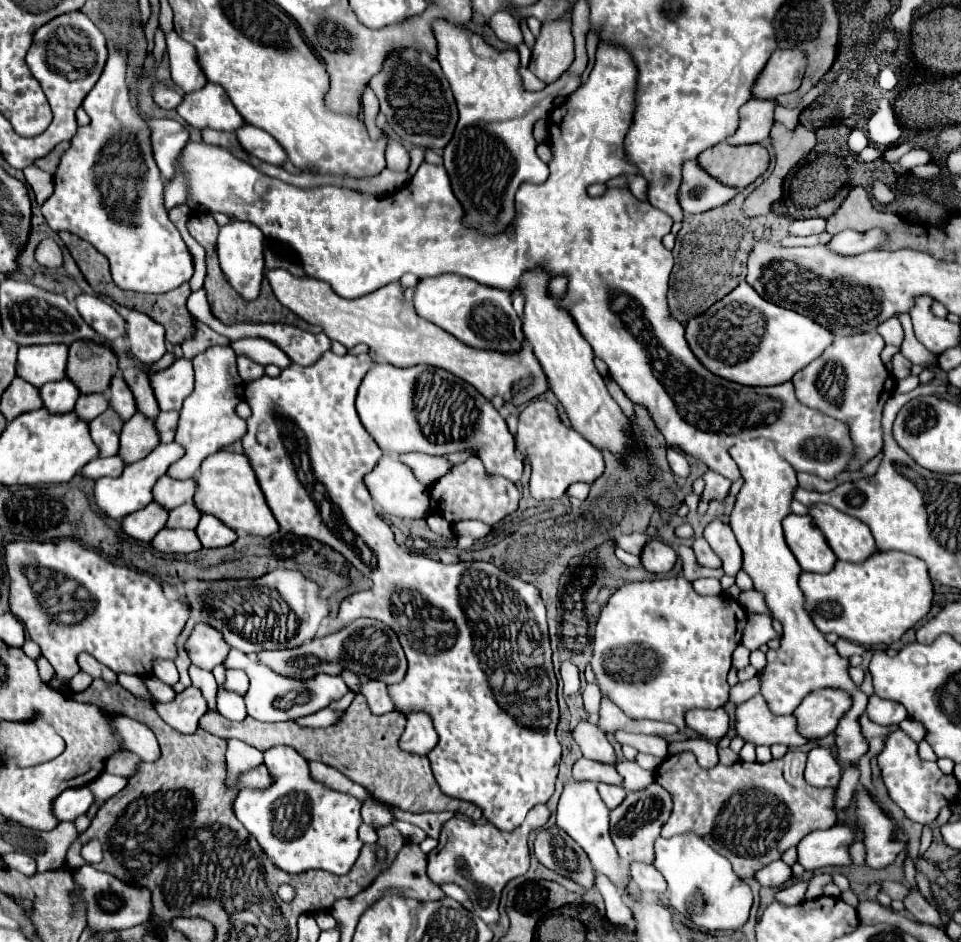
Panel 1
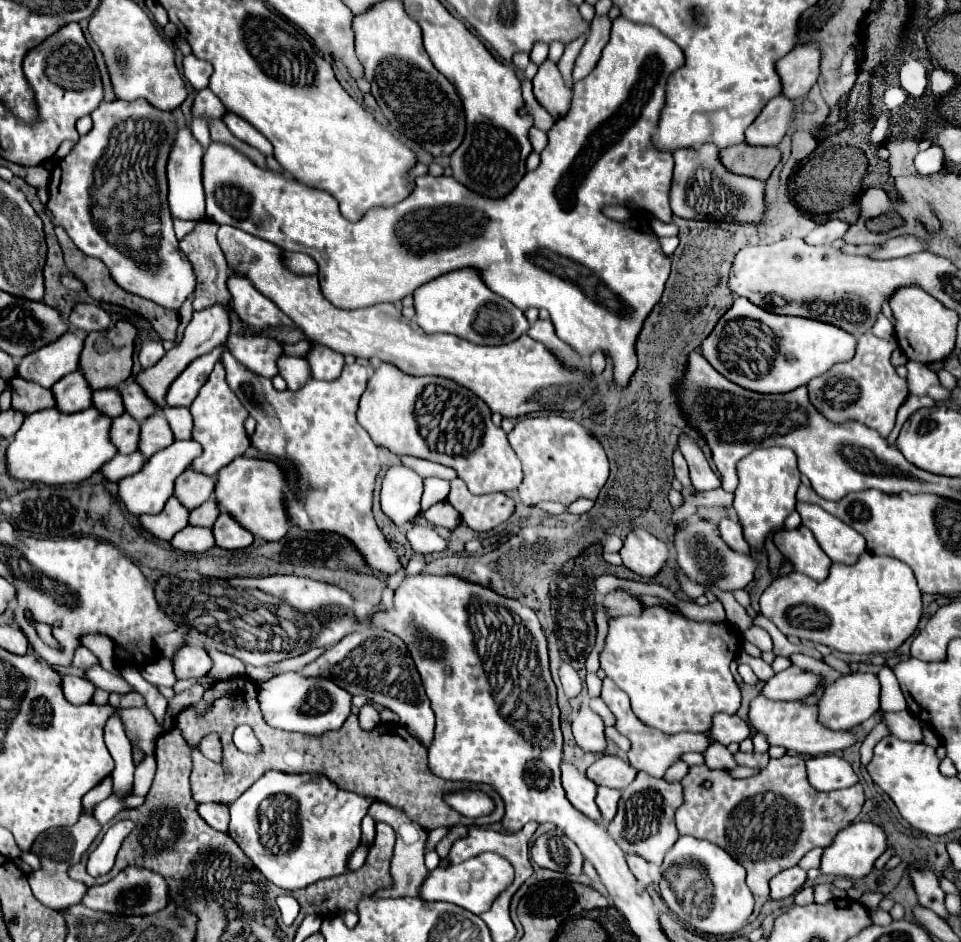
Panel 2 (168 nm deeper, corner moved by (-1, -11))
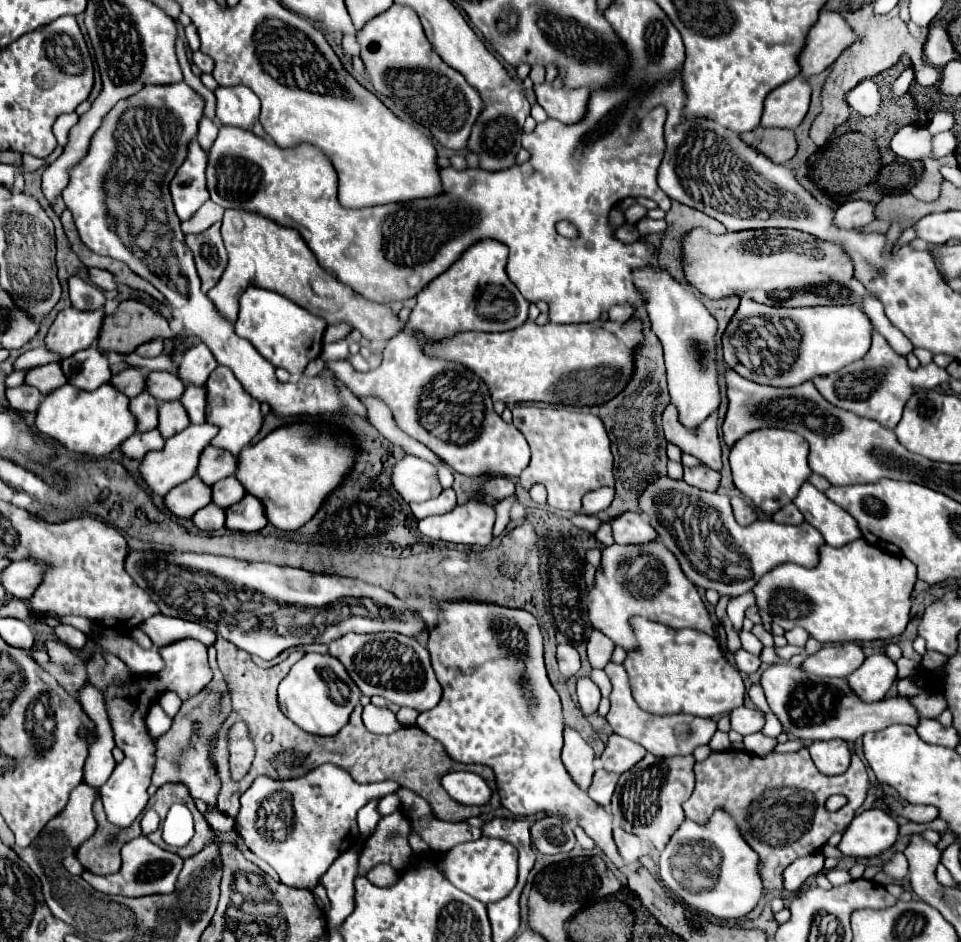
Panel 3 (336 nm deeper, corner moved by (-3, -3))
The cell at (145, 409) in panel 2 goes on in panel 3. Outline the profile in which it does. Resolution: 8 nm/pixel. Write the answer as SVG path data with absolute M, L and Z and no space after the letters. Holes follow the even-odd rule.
M148 372L146 376L146 392L162 402L178 400L182 390L182 380L178 380L172 372Z

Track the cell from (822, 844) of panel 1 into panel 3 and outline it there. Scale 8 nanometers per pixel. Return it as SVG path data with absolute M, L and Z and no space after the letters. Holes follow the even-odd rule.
M872 808L854 816L838 844L838 850L842 852L842 856L872 858L888 850L896 842L896 838L896 820L888 812Z

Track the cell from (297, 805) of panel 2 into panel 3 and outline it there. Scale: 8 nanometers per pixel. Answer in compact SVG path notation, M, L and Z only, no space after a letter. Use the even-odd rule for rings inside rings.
M322 764L316 770L308 772L300 778L290 780L276 780L270 776L258 776L254 784L240 796L240 812L236 816L236 830L244 838L246 846L264 862L268 862L280 876L280 882L294 888L308 888L312 890L324 872L332 866L332 862L340 856L340 852L350 850L354 844L356 828L356 814L364 808L370 800L384 798L392 794L400 786L392 780L384 780L378 784L358 784L346 770L334 764Z

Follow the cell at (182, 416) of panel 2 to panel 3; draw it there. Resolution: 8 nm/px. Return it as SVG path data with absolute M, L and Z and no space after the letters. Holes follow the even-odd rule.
M186 386L182 398L180 398L188 418L192 424L204 422L204 410L206 410L206 390L204 386Z

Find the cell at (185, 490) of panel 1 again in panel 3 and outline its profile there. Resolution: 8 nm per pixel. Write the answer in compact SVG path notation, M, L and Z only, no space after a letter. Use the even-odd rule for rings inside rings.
M206 446L206 450L200 456L200 464L196 468L196 476L206 484L212 486L214 482L232 476L236 470L236 456L230 452L218 450L214 446Z

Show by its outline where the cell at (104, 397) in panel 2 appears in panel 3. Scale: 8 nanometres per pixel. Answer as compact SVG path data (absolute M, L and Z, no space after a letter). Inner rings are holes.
M126 368L120 374L112 376L110 384L114 388L120 388L128 398L136 398L144 390L144 370L140 368Z

